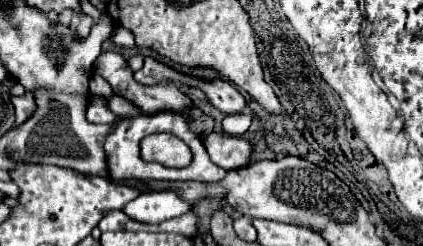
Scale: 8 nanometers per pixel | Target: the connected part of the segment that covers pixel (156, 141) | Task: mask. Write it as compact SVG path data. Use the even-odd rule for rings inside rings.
M152 134L140 142L140 154L148 162L158 162L168 168L184 168L192 160L190 148L172 134Z

